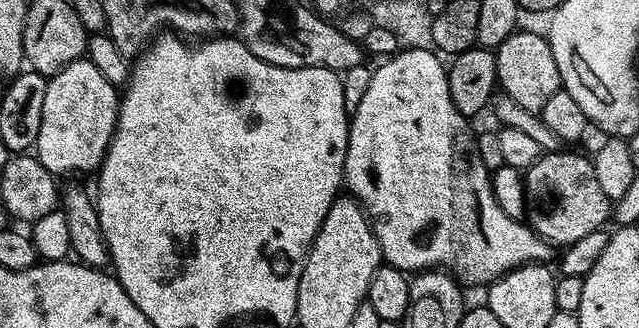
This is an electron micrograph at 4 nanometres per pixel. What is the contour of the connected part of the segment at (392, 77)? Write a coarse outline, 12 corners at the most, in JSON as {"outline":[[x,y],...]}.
{"outline":[[402,48],[343,181],[404,273],[490,285],[553,251],[491,188],[448,68]]}

